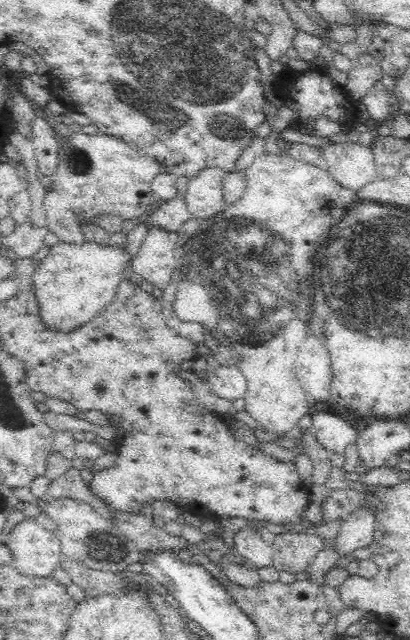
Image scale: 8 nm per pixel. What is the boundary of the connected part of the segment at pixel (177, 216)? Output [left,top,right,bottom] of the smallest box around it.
[142,177,192,232]

